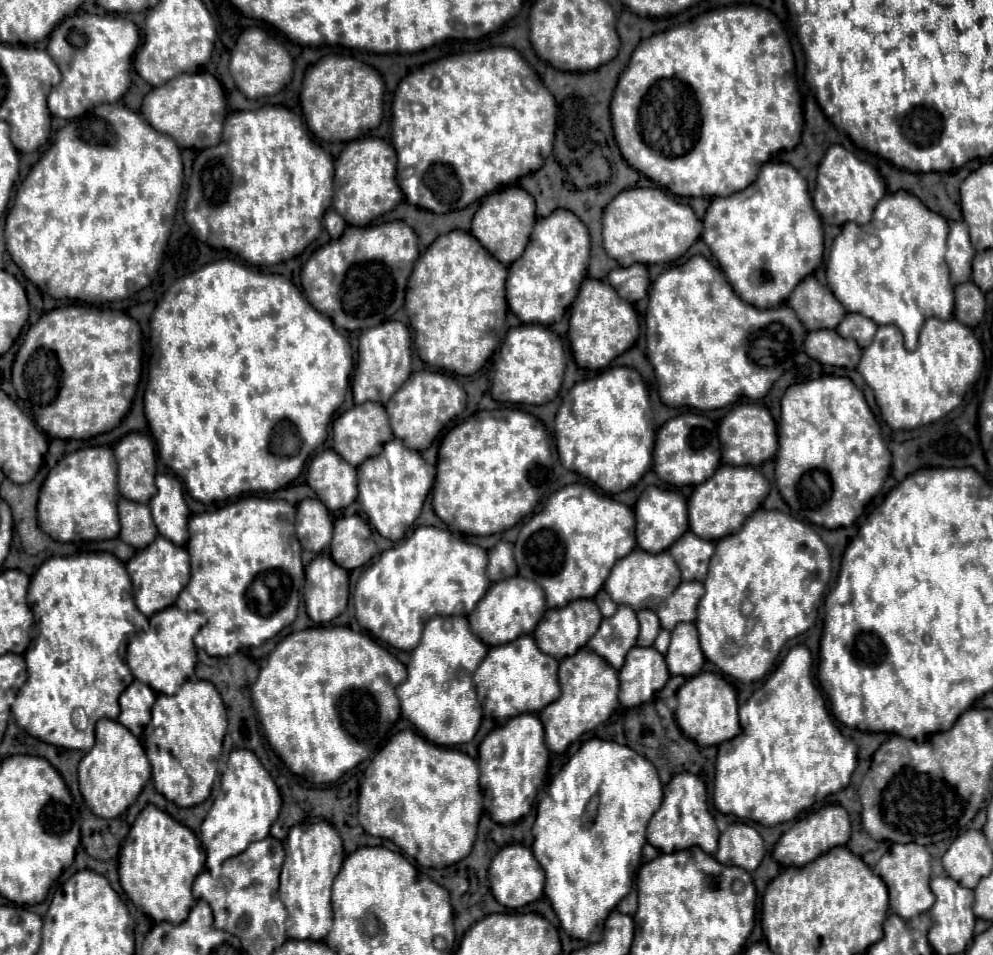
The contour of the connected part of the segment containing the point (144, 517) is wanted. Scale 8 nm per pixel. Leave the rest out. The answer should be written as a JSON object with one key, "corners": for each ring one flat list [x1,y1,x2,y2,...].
{"corners":[[120,498,118,512,120,512,120,538,126,544,140,550,158,536,158,528,146,504]]}

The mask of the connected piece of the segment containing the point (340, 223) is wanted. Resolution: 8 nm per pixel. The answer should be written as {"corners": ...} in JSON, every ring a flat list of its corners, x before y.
{"corners":[[332,208,324,214,324,228,328,230,328,234,330,234,330,238,340,238,340,234,344,232,344,228,346,228,346,220,342,218,342,216,338,216,338,212,334,212]]}

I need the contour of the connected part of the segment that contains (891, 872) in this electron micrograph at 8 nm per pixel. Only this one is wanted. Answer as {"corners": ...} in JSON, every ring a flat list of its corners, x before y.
{"corners":[[892,844,890,850,874,866,874,874,880,876,890,894,890,910,902,918,914,918,934,904,934,894,930,892,930,854,925,846,910,844]]}

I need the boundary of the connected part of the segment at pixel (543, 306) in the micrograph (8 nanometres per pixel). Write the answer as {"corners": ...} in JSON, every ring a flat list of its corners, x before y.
{"corners":[[554,210,550,216,538,218,524,254,508,268,506,300,510,310,524,324,550,326,558,322,578,294,586,276,588,258,590,234,578,216,568,210]]}

